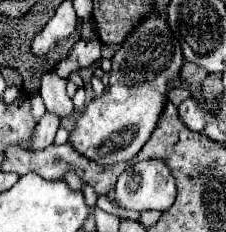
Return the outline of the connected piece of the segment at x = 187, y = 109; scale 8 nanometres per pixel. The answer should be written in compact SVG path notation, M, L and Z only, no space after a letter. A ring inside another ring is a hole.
M186 98L178 106L178 116L186 124L186 128L190 128L194 132L202 132L204 126L206 126L206 112L204 112L202 106L196 104L194 98Z

